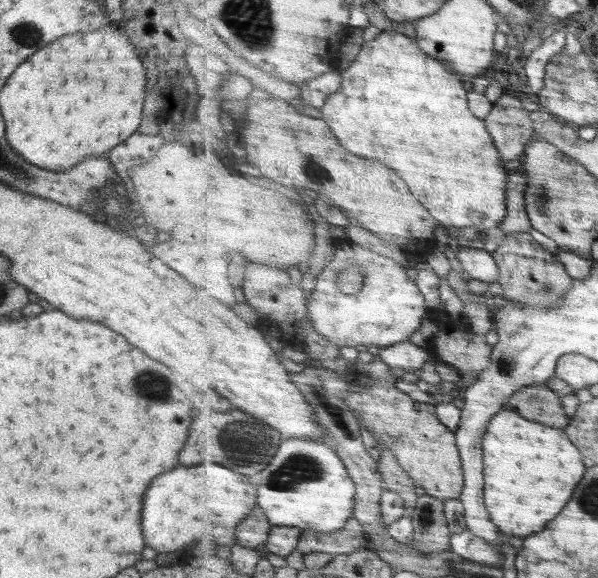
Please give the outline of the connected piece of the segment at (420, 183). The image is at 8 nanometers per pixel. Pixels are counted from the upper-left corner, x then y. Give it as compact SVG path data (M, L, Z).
M392 30L392 32L382 31L372 42L368 41L368 44L363 45L362 48L364 50L360 52L356 64L352 64L352 68L342 74L344 88L340 90L340 94L330 96L328 103L324 105L326 110L321 109L324 120L330 124L334 134L340 136L342 146L346 146L350 152L356 152L356 154L366 156L366 158L380 160L380 162L388 164L390 168L396 168L400 172L400 176L404 176L404 180L408 180L408 184L416 192L416 196L420 196L420 200L424 200L424 206L438 220L442 220L444 224L452 224L452 226L458 227L480 227L483 231L488 228L500 227L508 215L508 182L510 182L511 175L507 173L504 158L500 154L500 148L496 146L496 142L490 130L488 130L487 120L476 116L470 110L470 104L468 104L469 92L464 86L464 80L458 74L452 74L436 57L424 54L424 50L418 46L418 42L414 38L410 38L410 36L402 34L402 32L396 32L396 30Z

